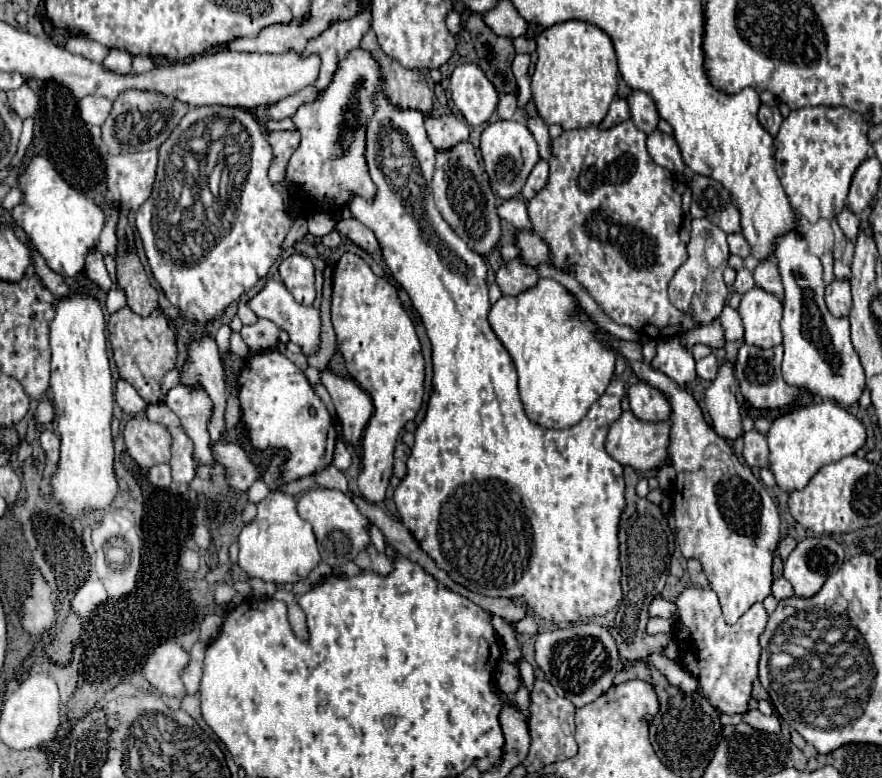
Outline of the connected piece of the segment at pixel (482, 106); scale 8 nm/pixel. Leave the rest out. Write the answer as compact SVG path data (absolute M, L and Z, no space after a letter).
M472 63L458 65L452 71L450 93L454 105L472 127L486 123L498 105L494 85L488 81L484 71Z

